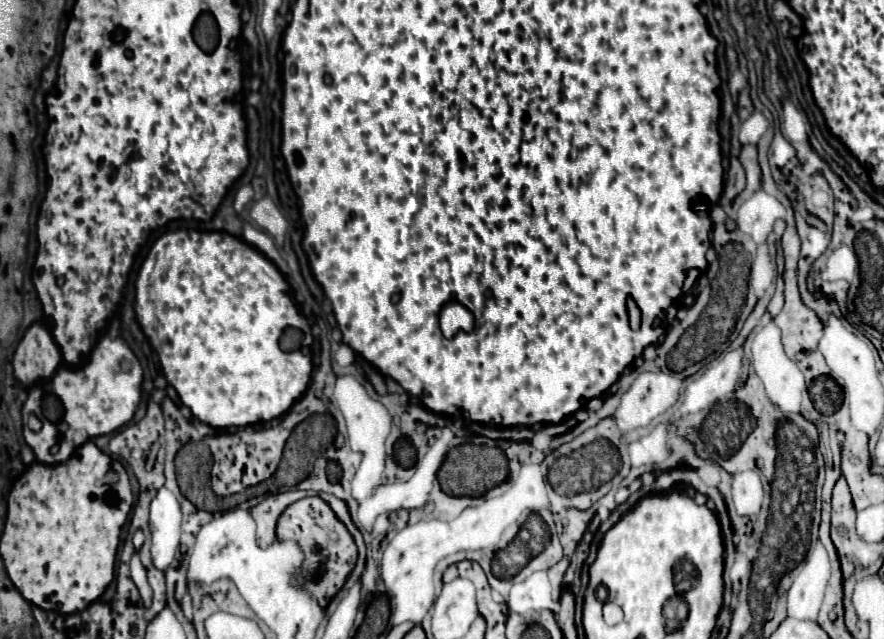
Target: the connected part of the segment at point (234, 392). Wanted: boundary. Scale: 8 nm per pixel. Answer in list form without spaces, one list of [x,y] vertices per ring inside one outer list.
[[[178,229],[177,232],[176,230],[167,232],[158,238],[152,246],[140,268],[135,288],[135,314],[143,332],[157,352],[162,373],[168,383],[175,387],[175,391],[179,393],[181,401],[191,409],[191,413],[199,421],[203,421],[203,423],[207,423],[211,427],[245,427],[245,425],[268,422],[275,419],[275,417],[279,417],[279,415],[283,415],[295,401],[301,398],[303,393],[306,393],[314,369],[312,359],[307,357],[307,355],[303,355],[301,351],[285,353],[279,347],[279,337],[281,337],[283,329],[301,325],[301,331],[304,333],[305,339],[305,333],[311,331],[311,328],[307,319],[297,311],[297,307],[295,307],[295,303],[291,299],[289,283],[285,281],[281,271],[265,255],[255,251],[243,239],[238,239],[228,233],[219,231],[201,232]]]

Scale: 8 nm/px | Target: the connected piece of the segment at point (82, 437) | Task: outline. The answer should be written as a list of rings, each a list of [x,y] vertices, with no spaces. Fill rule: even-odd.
[[[103,335],[95,349],[91,351],[89,363],[77,371],[71,371],[71,367],[59,367],[51,379],[51,391],[63,401],[65,405],[65,421],[55,425],[47,421],[41,413],[37,397],[29,397],[29,401],[23,407],[23,435],[25,441],[35,451],[35,457],[41,463],[57,465],[73,455],[73,451],[83,445],[85,441],[113,433],[121,429],[125,423],[133,419],[133,413],[141,401],[141,381],[143,381],[143,369],[131,347],[121,339],[111,339]],[[123,367],[131,367],[129,371],[123,371]],[[37,415],[43,423],[41,431],[35,433],[27,427],[27,417]]]

